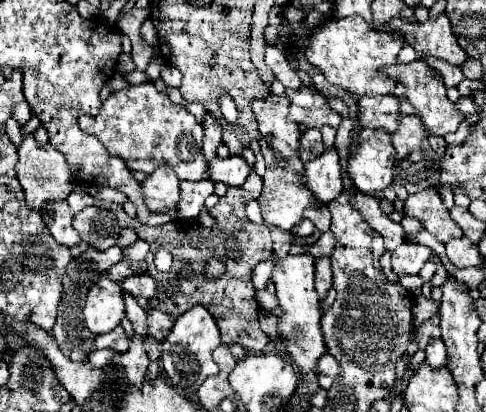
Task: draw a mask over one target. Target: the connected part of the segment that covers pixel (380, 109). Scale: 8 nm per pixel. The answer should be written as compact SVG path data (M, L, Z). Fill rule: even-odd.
M362 96L358 98L358 124L362 128L382 128L386 132L398 126L400 98L386 96Z

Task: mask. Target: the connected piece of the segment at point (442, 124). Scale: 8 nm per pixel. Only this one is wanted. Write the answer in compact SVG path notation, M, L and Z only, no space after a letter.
M414 60L410 64L394 64L386 68L386 74L394 78L396 82L404 84L406 100L416 108L416 116L422 120L422 126L430 136L444 136L448 132L454 132L458 124L464 120L464 114L456 110L454 102L448 100L446 96L446 86L442 78L438 78L438 72L432 70L424 60Z

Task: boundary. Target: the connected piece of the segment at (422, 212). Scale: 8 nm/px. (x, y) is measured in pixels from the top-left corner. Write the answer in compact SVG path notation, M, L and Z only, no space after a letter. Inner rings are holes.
M434 188L408 196L408 200L404 204L404 214L416 216L424 224L424 228L432 236L436 236L436 240L442 244L446 244L452 238L462 236L462 230L452 222L450 212L444 208L444 204Z

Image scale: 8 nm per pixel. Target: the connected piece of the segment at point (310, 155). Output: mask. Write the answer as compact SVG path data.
M308 128L302 132L300 136L300 160L308 162L318 158L324 152L324 144L322 144L322 134L316 128Z

